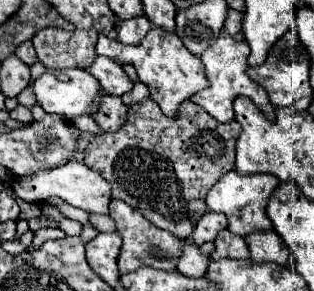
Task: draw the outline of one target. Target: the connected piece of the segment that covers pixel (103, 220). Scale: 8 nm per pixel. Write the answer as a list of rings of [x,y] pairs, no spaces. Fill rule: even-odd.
[[[93,213],[89,217],[89,223],[99,229],[99,231],[115,231],[115,225],[113,225],[113,219],[109,215],[99,215],[99,213]]]

